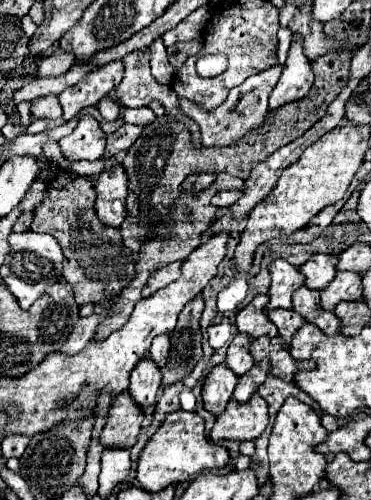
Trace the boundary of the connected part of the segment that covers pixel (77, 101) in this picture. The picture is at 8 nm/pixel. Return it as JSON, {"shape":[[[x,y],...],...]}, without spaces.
{"shape":[[[112,61],[104,67],[98,67],[90,75],[86,75],[78,85],[62,91],[58,95],[60,105],[62,105],[62,119],[68,121],[82,109],[96,105],[104,93],[120,85],[122,75],[124,75],[122,61]]]}

